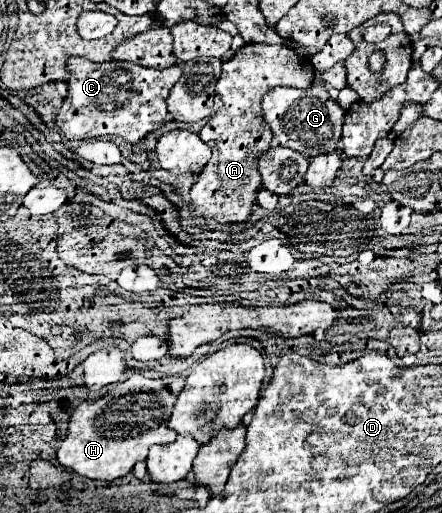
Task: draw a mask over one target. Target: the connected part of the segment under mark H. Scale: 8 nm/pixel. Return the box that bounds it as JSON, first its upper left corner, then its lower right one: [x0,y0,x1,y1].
[58,376,178,480]

